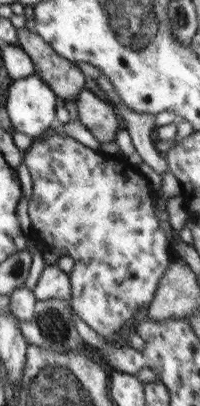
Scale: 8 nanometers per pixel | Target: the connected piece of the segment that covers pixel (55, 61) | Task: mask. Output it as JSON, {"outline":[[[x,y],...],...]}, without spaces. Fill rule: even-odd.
{"outline":[[[27,29],[20,33],[22,38],[17,45],[29,54],[35,66],[35,75],[47,83],[60,101],[75,102],[90,80],[73,62],[61,57],[39,34]]]}

